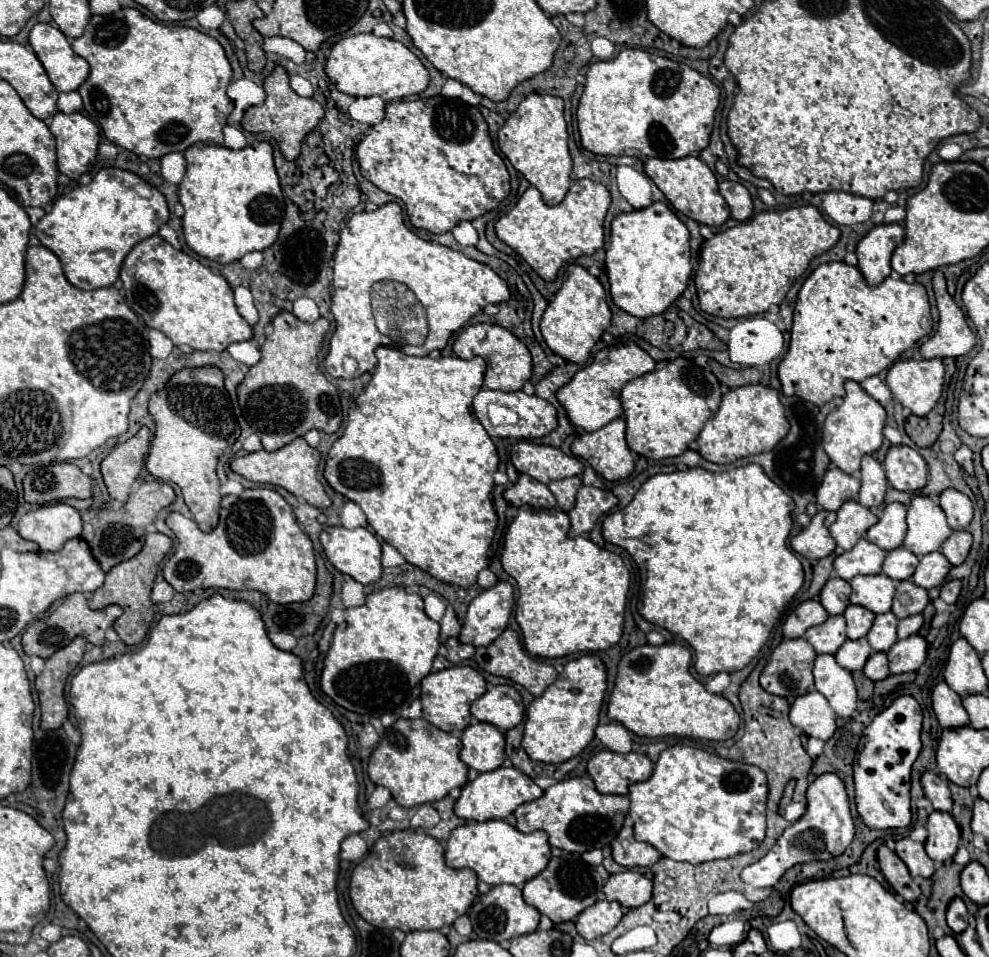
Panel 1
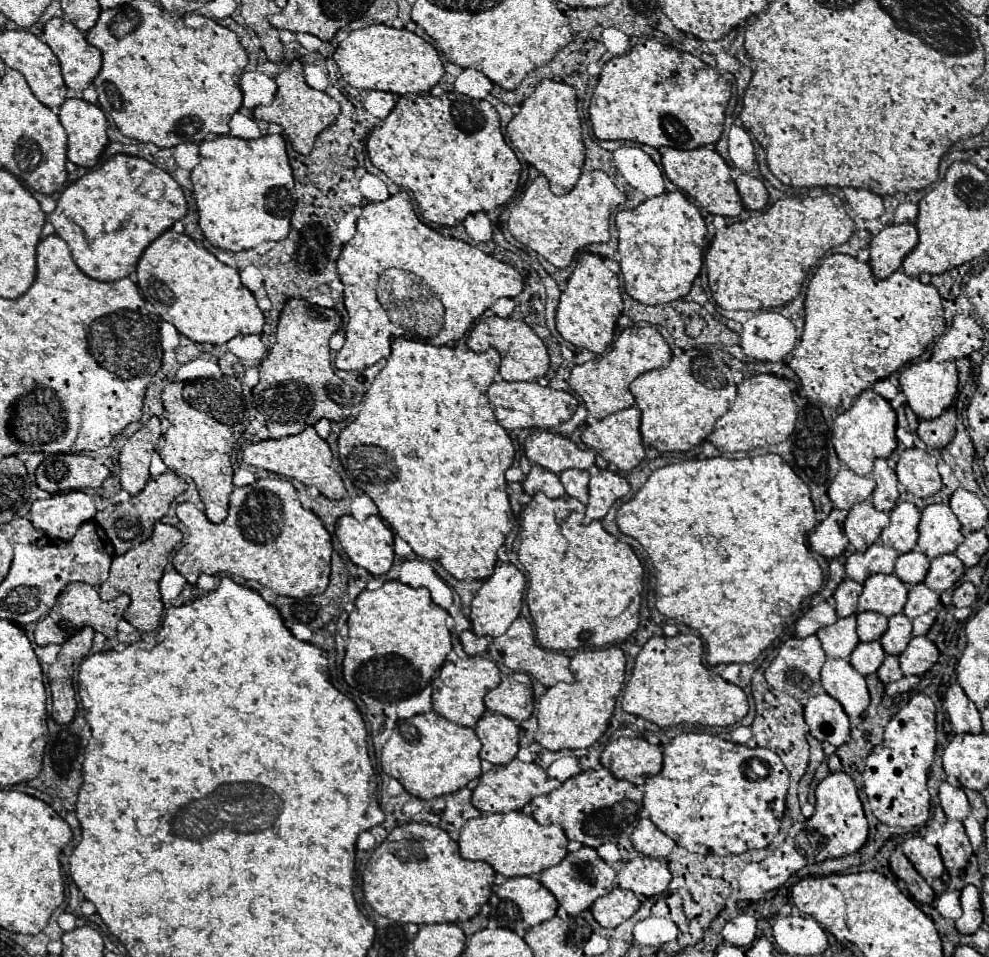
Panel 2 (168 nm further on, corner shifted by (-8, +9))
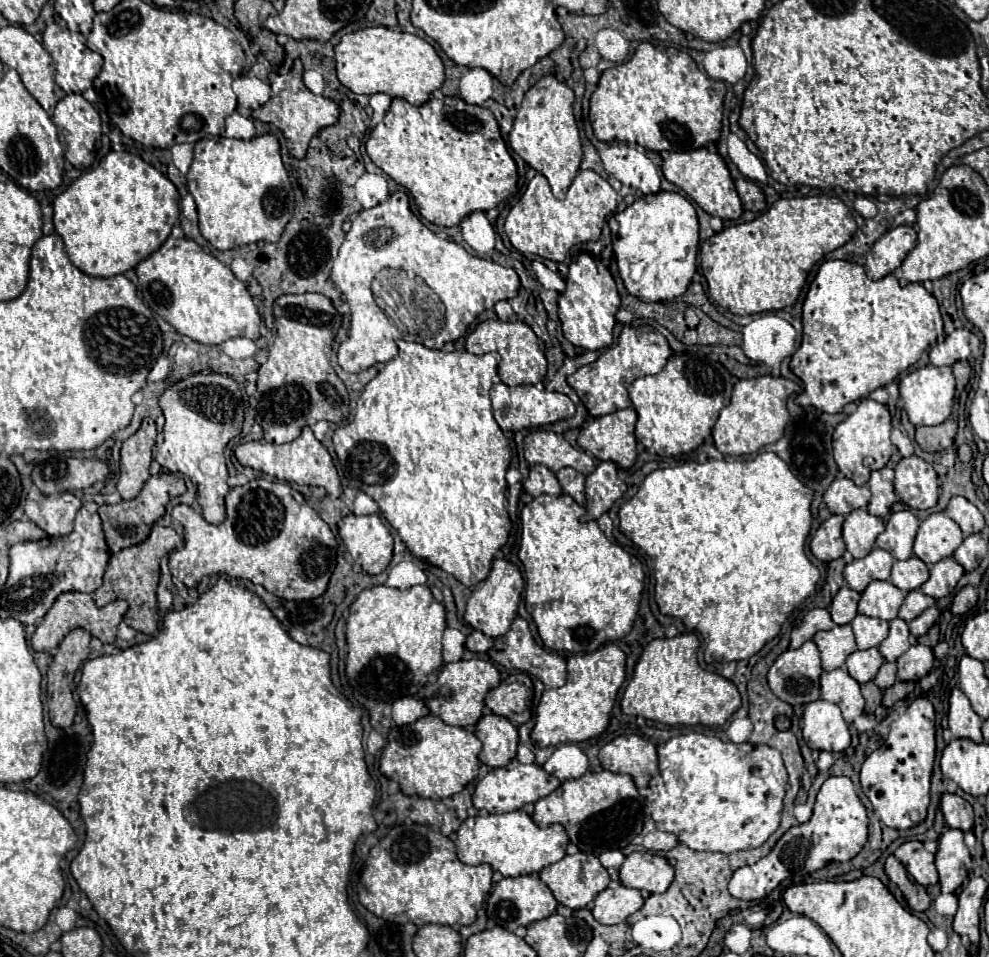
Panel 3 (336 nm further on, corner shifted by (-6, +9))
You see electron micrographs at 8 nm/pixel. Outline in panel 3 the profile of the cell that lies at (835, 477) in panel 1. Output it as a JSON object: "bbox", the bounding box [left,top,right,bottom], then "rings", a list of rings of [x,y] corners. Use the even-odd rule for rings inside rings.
{"bbox":[824,477,870,515],"rings":[[[846,477],[836,479],[824,493],[824,503],[834,515],[848,515],[854,509],[866,507],[868,501],[870,501],[868,487],[858,487]]]}

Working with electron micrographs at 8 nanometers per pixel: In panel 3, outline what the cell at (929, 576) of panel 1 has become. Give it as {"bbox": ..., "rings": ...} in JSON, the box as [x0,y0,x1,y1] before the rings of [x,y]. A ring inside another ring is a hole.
{"bbox":[922,559,964,599],"rings":[[[942,559],[934,565],[930,565],[930,579],[922,585],[922,593],[934,597],[934,599],[942,599],[948,597],[956,583],[960,581],[960,577],[964,575],[964,569],[952,559]]]}

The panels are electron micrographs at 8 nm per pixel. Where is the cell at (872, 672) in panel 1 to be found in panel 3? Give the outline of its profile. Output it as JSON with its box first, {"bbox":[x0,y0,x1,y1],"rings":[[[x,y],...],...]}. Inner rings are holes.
{"bbox":[874,663,896,691],"rings":[[[884,663],[884,665],[880,667],[874,683],[876,683],[882,691],[886,691],[888,687],[892,687],[892,685],[896,683],[896,663]]]}

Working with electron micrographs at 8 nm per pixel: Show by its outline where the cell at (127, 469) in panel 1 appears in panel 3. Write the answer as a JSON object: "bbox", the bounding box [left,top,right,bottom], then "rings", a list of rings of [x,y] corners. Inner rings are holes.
{"bbox":[118,417,156,499],"rings":[[[146,417],[140,429],[122,443],[122,459],[120,459],[120,479],[118,479],[118,493],[122,499],[134,499],[144,483],[150,477],[150,461],[152,461],[152,447],[156,443],[156,425],[154,419]]]}

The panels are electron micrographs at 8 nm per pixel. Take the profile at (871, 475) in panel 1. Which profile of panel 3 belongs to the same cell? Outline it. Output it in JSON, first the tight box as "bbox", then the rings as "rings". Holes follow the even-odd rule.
{"bbox":[868,471,896,517],"rings":[[[872,471],[868,489],[872,493],[872,499],[868,503],[868,513],[874,517],[886,517],[890,513],[890,507],[896,503],[896,493],[894,485],[890,481],[884,481],[878,471]]]}

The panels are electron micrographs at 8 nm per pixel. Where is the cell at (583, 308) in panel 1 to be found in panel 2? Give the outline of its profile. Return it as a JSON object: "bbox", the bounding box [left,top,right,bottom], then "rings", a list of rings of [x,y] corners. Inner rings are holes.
{"bbox":[554,253,622,353],"rings":[[[584,253],[580,267],[576,267],[570,279],[566,281],[564,295],[560,297],[560,303],[554,313],[558,335],[576,347],[600,353],[610,341],[612,325],[620,311],[622,311],[622,297],[616,275],[604,267],[604,259],[600,255]]]}

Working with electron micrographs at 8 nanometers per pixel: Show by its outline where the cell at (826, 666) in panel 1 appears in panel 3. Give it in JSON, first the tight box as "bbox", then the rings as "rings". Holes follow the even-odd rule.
{"bbox":[822,667,864,723],"rings":[[[844,667],[822,673],[822,699],[836,703],[844,715],[846,723],[852,723],[864,713],[864,697],[856,679],[848,675]]]}

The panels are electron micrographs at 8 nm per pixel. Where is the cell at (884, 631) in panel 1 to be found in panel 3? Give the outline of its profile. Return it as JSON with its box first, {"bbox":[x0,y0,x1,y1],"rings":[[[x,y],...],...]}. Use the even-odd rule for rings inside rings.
{"bbox":[878,619,910,663],"rings":[[[894,619],[890,621],[890,633],[888,637],[880,643],[878,651],[882,653],[882,657],[890,663],[894,663],[906,649],[910,647],[910,633],[908,633],[908,625],[902,619]]]}

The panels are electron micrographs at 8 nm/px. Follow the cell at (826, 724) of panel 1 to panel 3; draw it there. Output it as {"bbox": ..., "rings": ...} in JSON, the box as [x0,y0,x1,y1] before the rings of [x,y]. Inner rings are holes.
{"bbox":[802,699,850,753],"rings":[[[818,699],[804,707],[802,737],[810,749],[842,753],[850,745],[850,731],[838,705]]]}

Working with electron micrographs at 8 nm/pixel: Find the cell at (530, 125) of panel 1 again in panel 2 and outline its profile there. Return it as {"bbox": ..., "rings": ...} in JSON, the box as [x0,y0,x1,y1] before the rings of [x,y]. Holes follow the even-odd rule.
{"bbox":[506,77,584,195],"rings":[[[544,77],[542,83],[528,95],[528,99],[520,105],[520,111],[506,125],[506,135],[512,147],[534,165],[544,177],[548,177],[550,187],[556,195],[568,193],[582,173],[584,145],[582,145],[582,129],[576,113],[576,89],[568,83]]]}

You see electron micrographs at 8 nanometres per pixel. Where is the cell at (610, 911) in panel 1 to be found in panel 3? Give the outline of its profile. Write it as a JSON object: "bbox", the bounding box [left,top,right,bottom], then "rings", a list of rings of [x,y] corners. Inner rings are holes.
{"bbox":[594,885,644,925],"rings":[[[618,885],[616,889],[604,889],[594,899],[594,919],[604,925],[618,925],[626,921],[632,913],[636,913],[644,905],[644,897],[638,889],[630,889],[624,885]]]}

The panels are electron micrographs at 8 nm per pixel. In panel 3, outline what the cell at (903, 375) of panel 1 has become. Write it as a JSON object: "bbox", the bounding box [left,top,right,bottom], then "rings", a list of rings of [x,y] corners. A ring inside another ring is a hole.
{"bbox":[900,365,954,427],"rings":[[[926,365],[914,373],[900,377],[900,399],[904,401],[904,411],[914,427],[918,425],[940,425],[948,419],[954,405],[954,375],[950,367]]]}

